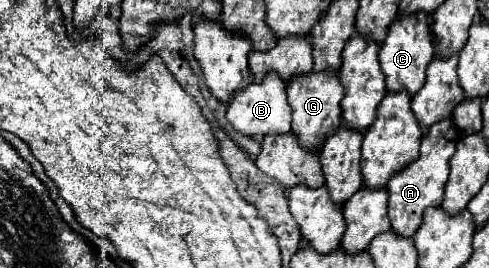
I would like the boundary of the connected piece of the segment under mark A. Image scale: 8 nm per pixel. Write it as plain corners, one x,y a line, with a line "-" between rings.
450,118
436,122
434,126
430,126
428,134
422,138
418,160
414,160
402,172
392,176
392,180
386,186
386,190
388,190
388,218
392,224
392,232
396,232
404,238
414,236
414,232
422,224
424,210
430,206
442,204
444,184
446,184
448,172
450,172
448,160
456,152
456,144
460,142
460,138
462,136

